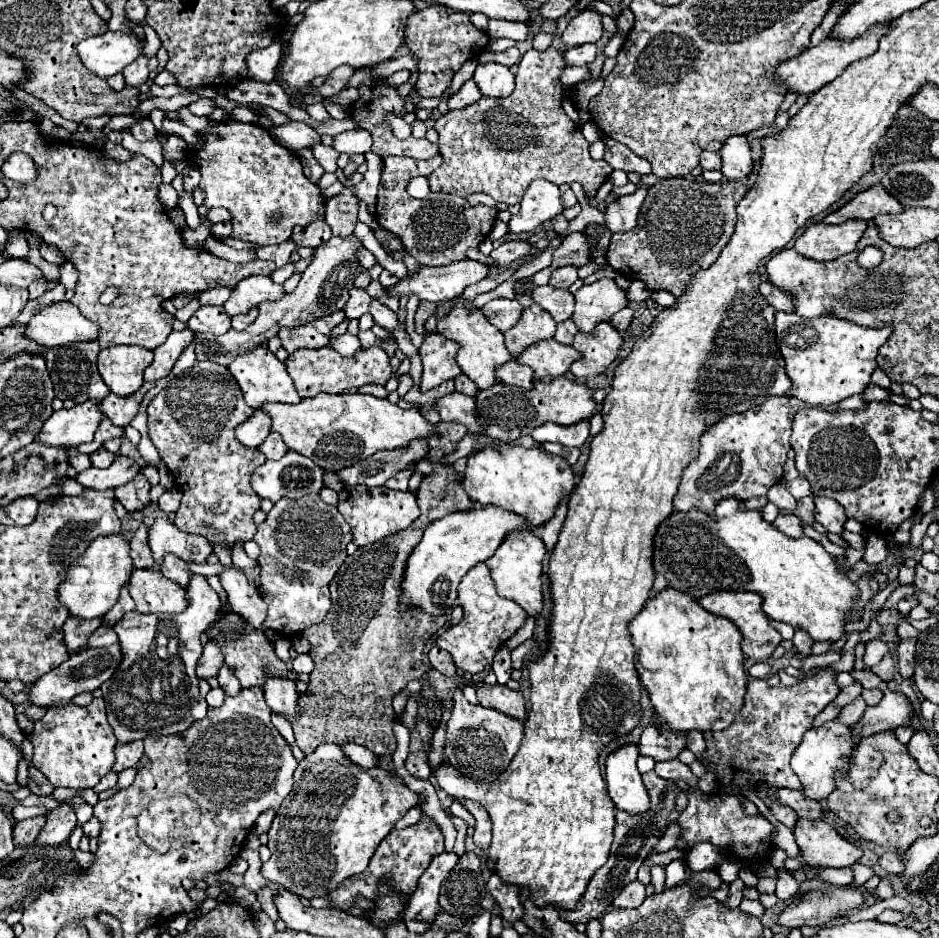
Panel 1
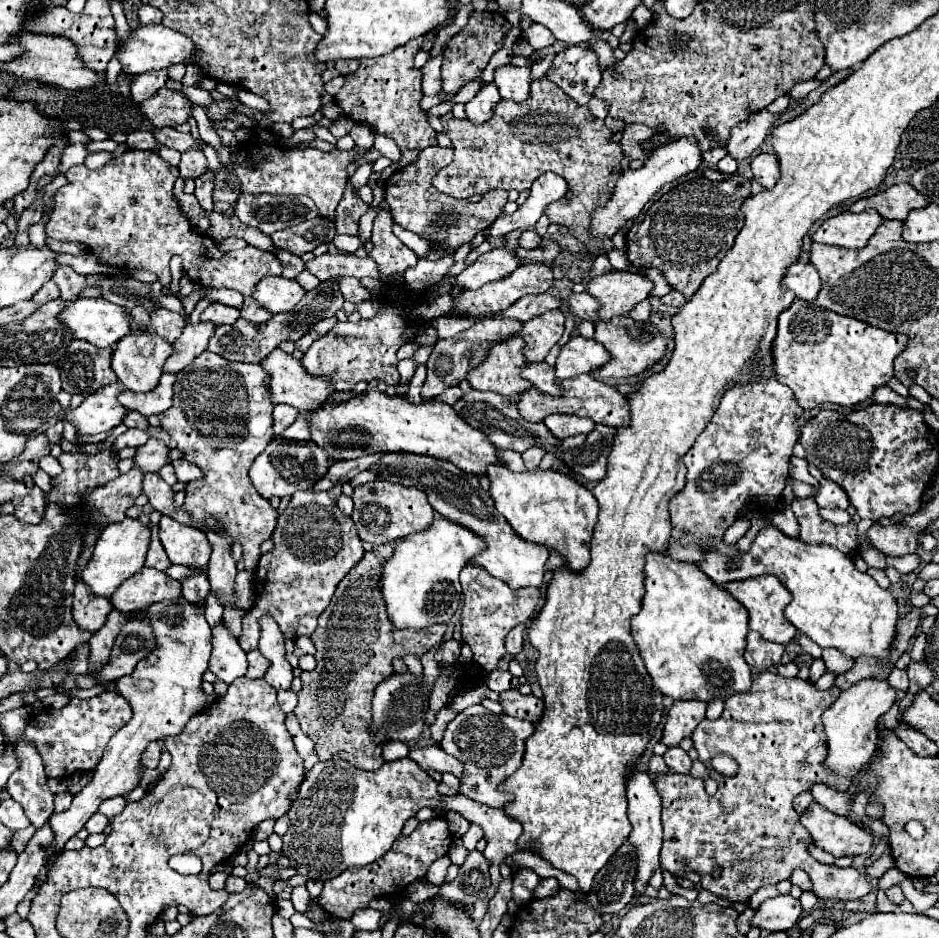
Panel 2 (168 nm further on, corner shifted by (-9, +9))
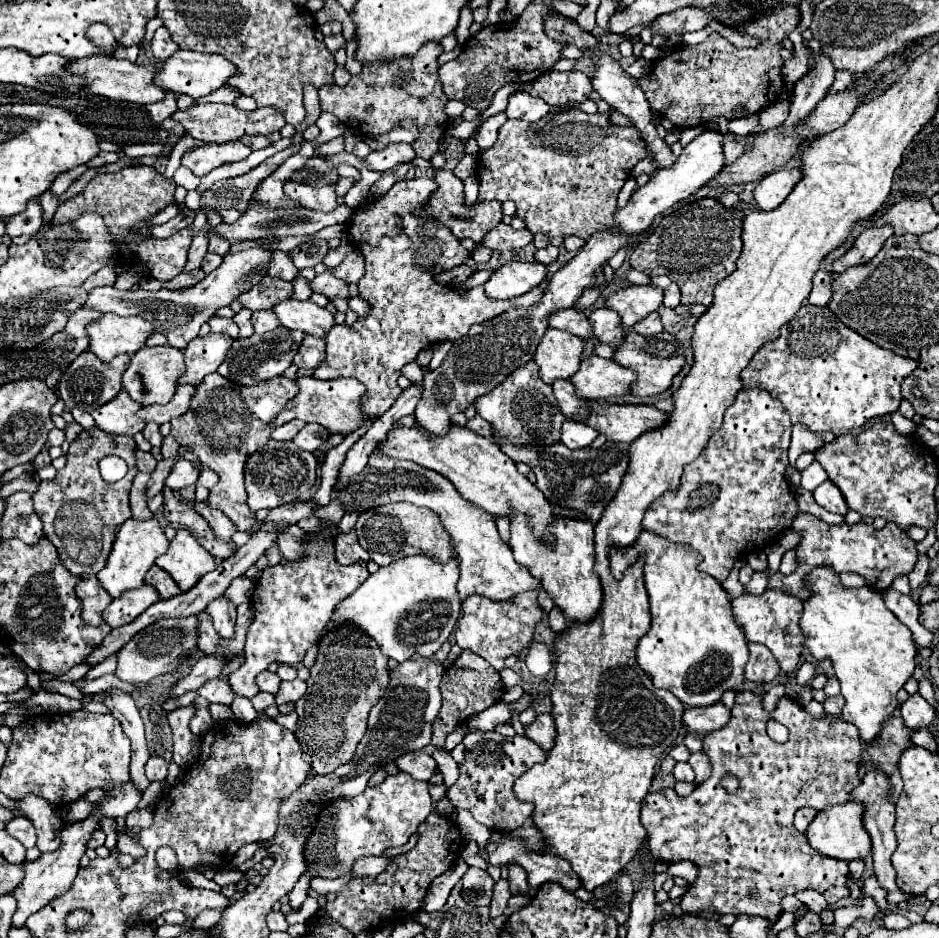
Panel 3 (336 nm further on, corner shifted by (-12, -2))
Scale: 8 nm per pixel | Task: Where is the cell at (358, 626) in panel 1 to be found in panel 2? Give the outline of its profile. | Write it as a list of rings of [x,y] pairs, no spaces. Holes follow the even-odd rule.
[[[393,544],[365,552],[361,562],[339,582],[331,604],[321,614],[319,626],[311,636],[317,648],[317,668],[301,674],[303,690],[297,694],[299,704],[295,716],[301,730],[315,742],[319,760],[341,756],[359,768],[379,768],[383,764],[383,744],[375,742],[375,734],[369,732],[373,690],[395,672],[393,658],[405,658],[409,654],[421,658],[443,640],[447,630],[447,624],[429,626],[429,630],[397,630],[389,622],[379,588],[381,566],[389,556],[393,556]]]

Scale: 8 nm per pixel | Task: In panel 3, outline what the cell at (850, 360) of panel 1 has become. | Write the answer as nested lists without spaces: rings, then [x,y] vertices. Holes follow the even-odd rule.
[[[802,305],[796,317],[792,317],[792,321],[788,321],[788,325],[780,329],[780,337],[776,341],[766,343],[754,355],[750,365],[742,371],[740,379],[746,389],[752,387],[768,389],[772,397],[782,401],[794,425],[800,423],[810,431],[838,433],[838,431],[858,429],[874,417],[882,417],[898,411],[902,401],[900,385],[914,369],[916,369],[916,361],[900,357],[888,349],[880,349],[878,345],[872,345],[856,331],[848,329],[846,325],[840,325],[840,321],[832,317],[832,311],[828,307]]]

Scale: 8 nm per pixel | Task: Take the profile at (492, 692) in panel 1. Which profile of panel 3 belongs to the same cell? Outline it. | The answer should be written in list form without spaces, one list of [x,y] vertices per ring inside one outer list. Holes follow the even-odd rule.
[[[538,715],[532,725],[526,727],[526,737],[532,739],[536,745],[540,745],[546,753],[552,749],[556,739],[556,723],[552,715]]]

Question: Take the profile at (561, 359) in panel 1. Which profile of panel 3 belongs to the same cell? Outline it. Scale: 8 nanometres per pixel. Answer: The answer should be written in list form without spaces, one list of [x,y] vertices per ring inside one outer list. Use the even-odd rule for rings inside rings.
[[[590,355],[582,359],[580,371],[570,381],[574,383],[578,397],[606,401],[610,397],[630,395],[630,387],[636,383],[636,373],[612,359]]]

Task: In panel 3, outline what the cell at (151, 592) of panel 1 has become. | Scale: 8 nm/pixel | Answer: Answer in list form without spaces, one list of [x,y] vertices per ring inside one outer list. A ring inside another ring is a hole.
[[[142,585],[138,589],[124,591],[104,609],[104,623],[108,623],[110,627],[122,627],[134,621],[140,613],[144,613],[144,609],[148,609],[148,605],[156,601],[158,593],[156,589],[152,589],[152,585]]]

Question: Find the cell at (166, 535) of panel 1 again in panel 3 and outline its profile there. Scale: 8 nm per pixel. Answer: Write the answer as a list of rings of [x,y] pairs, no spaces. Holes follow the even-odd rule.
[[[184,529],[176,533],[168,553],[158,557],[156,565],[176,581],[182,593],[192,589],[192,585],[196,585],[200,577],[216,567],[214,557],[204,547],[200,547],[192,533]]]

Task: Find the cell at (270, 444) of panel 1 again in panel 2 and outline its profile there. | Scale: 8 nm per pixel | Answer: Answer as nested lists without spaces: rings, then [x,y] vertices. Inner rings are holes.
[[[299,414],[299,418],[283,432],[285,440],[309,440],[309,426],[307,426],[307,418],[303,414]]]

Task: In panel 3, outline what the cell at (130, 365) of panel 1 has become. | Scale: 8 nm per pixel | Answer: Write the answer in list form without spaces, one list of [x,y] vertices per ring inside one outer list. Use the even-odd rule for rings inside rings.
[[[142,347],[130,361],[130,367],[124,373],[124,389],[130,397],[142,405],[166,405],[176,393],[178,379],[184,375],[184,353],[172,347]]]

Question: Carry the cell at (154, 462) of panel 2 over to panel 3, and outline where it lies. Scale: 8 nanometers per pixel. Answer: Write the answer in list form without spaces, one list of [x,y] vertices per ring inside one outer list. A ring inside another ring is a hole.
[[[180,459],[174,469],[170,471],[168,479],[166,479],[166,485],[172,487],[172,489],[182,489],[182,487],[188,487],[188,485],[194,485],[196,483],[196,477],[198,477],[198,469],[186,461],[186,459]]]

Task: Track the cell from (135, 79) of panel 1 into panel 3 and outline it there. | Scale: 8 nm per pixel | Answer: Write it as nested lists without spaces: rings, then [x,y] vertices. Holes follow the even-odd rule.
[[[168,93],[166,99],[158,101],[158,103],[152,103],[152,105],[146,105],[150,117],[156,121],[156,123],[162,123],[164,119],[168,119],[172,113],[176,113],[176,93]]]

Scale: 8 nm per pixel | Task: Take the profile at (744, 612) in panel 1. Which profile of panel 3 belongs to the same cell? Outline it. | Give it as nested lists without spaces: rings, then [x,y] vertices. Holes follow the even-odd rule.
[[[766,589],[762,595],[756,595],[756,597],[742,593],[740,597],[732,601],[732,615],[736,623],[744,629],[746,639],[750,643],[766,645],[776,657],[784,673],[792,673],[800,663],[800,655],[804,647],[804,633],[800,629],[800,613],[802,613],[802,601],[778,589]]]

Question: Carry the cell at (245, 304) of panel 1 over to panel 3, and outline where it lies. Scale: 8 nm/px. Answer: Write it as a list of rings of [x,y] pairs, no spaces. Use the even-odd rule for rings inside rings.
[[[280,301],[274,307],[280,323],[286,329],[298,329],[312,337],[326,337],[328,331],[334,327],[334,317],[328,309],[318,307],[314,301]]]

